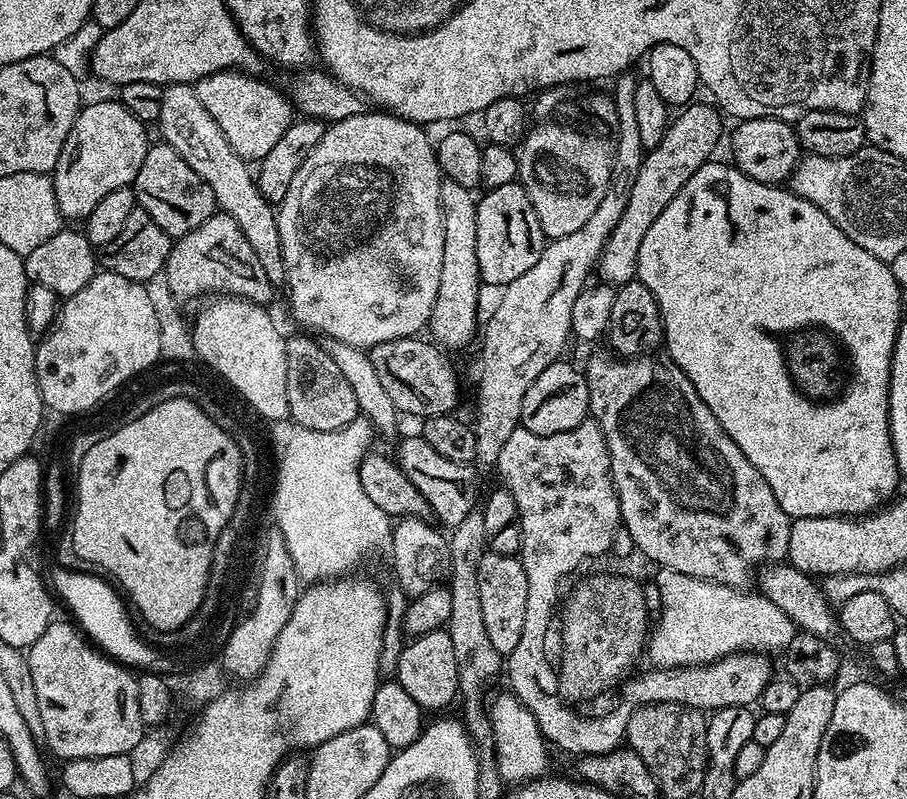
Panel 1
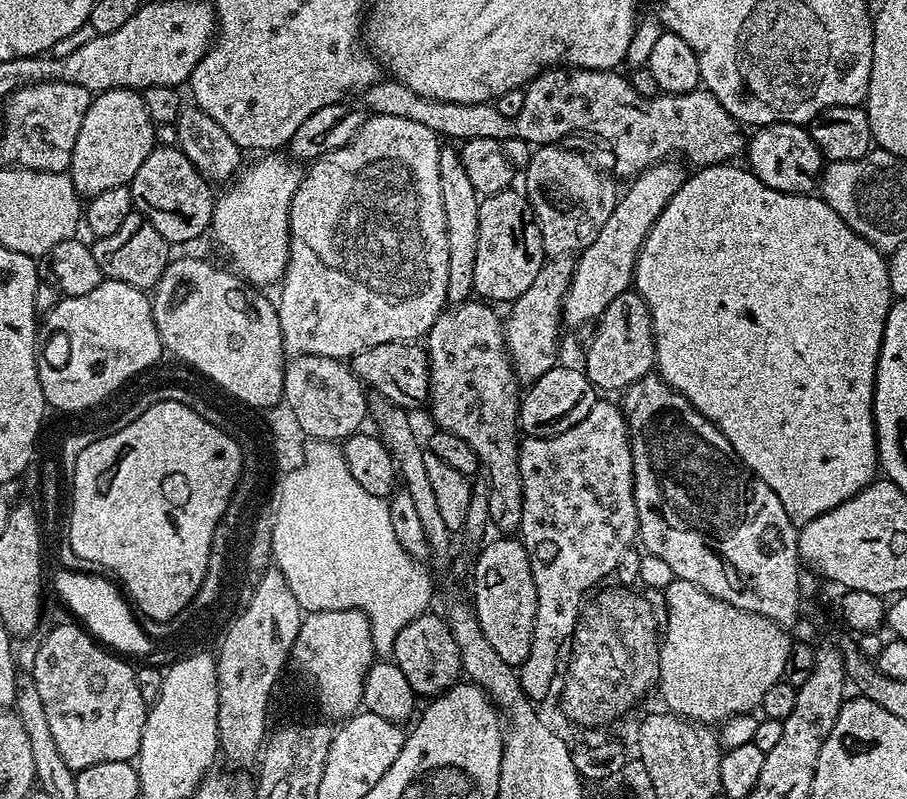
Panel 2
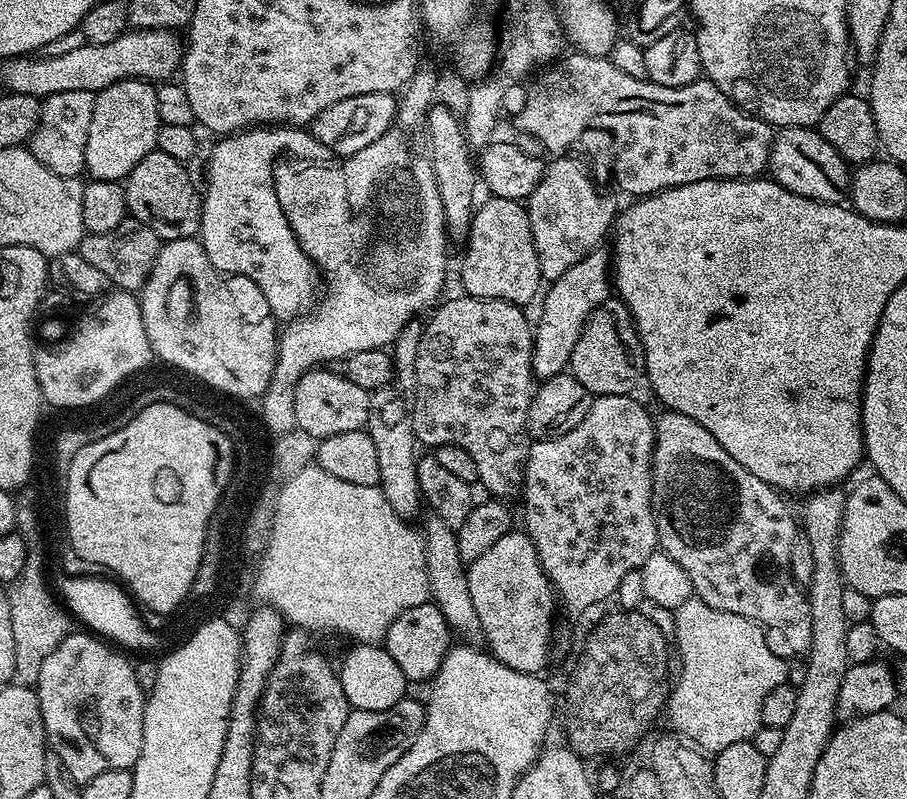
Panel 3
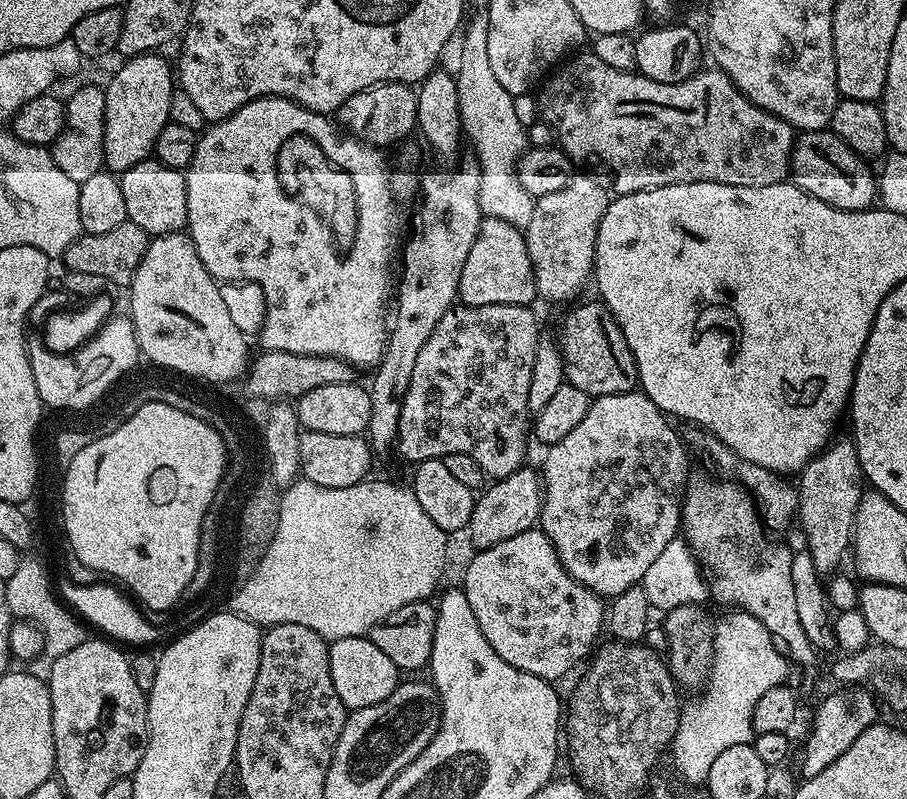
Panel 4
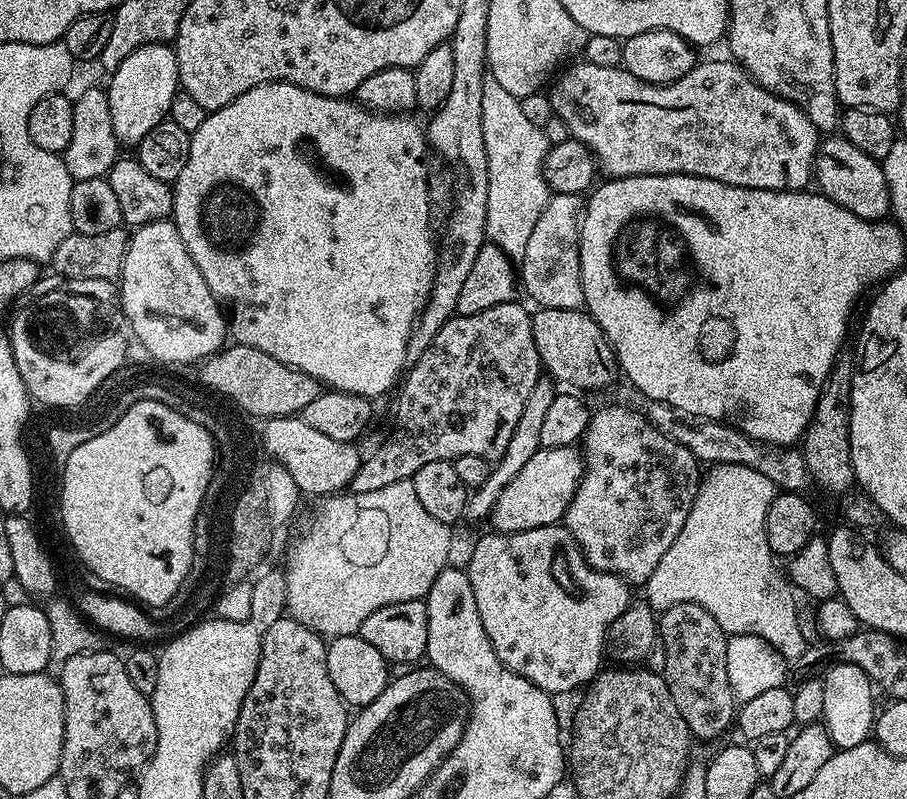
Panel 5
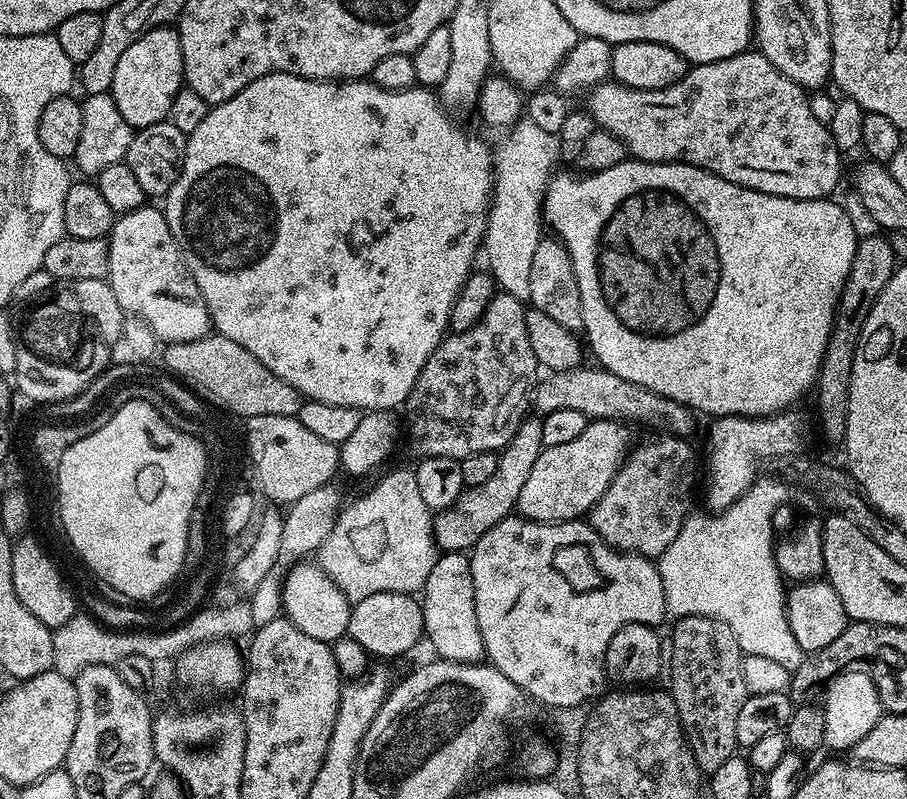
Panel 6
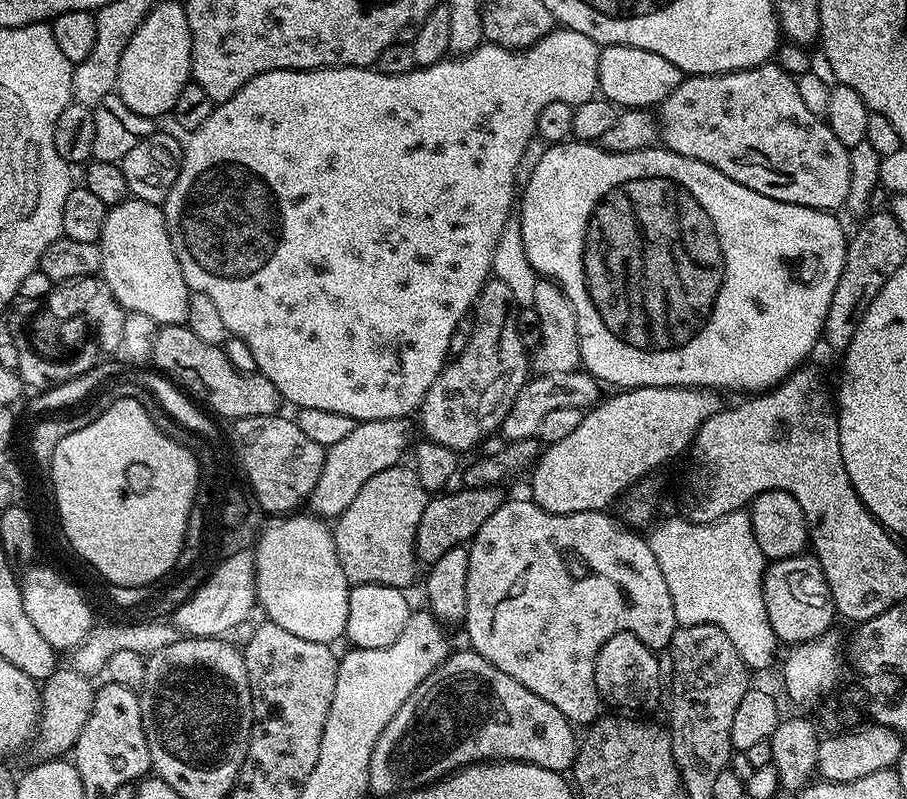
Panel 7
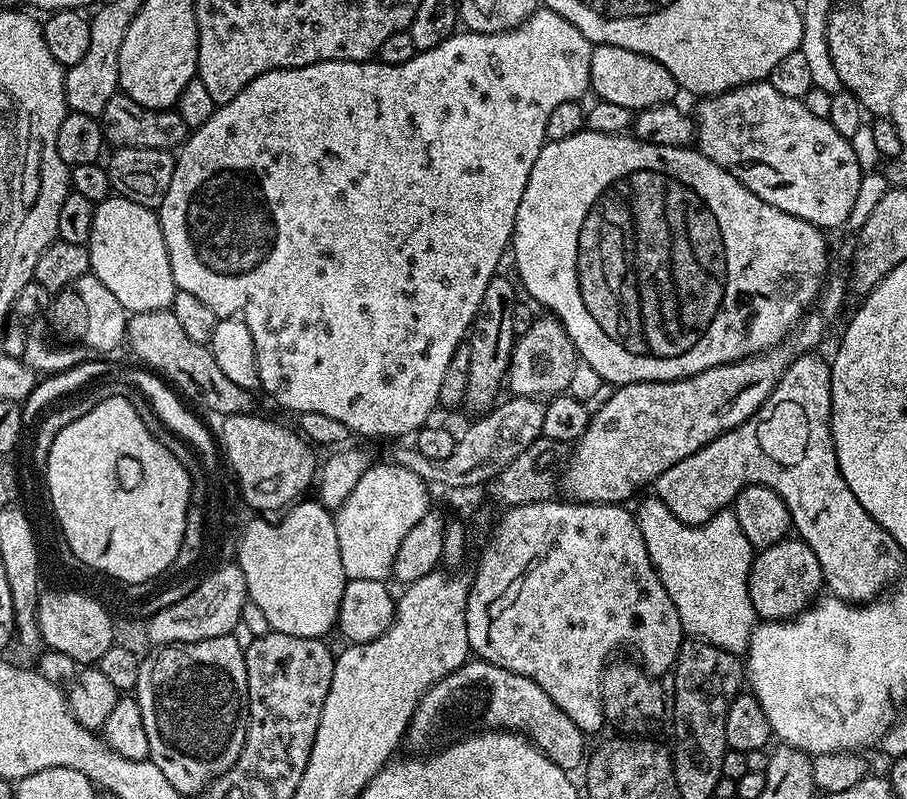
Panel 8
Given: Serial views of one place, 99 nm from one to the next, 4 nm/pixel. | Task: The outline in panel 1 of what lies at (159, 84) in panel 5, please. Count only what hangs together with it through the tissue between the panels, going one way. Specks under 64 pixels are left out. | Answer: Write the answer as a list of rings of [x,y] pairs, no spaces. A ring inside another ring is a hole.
[[[119,99],[85,103],[76,115],[70,143],[62,146],[62,154],[58,154],[56,167],[50,173],[61,217],[65,221],[83,221],[110,190],[135,185],[138,170],[142,170],[142,158],[146,158],[149,147],[145,121],[130,114]]]

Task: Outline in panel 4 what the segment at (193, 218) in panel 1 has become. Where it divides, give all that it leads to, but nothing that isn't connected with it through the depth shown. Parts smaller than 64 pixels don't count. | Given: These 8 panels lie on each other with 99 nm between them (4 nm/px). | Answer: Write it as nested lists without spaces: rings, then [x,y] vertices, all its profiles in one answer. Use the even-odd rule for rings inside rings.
[[[149,158],[138,162],[138,166],[130,166],[130,170],[119,173],[119,178],[128,219],[142,226],[142,230],[146,230],[149,237],[155,238],[171,232],[179,232],[187,225],[186,186],[188,181],[181,169],[171,168],[161,160]]]

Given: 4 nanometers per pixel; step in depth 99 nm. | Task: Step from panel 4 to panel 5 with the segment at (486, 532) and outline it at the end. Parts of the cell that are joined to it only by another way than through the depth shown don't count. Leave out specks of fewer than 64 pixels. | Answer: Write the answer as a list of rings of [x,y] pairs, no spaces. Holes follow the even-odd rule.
[[[575,447],[540,448],[529,458],[526,466],[514,474],[514,479],[498,494],[490,517],[492,532],[514,534],[534,530],[538,526],[560,524],[584,477],[584,458]]]

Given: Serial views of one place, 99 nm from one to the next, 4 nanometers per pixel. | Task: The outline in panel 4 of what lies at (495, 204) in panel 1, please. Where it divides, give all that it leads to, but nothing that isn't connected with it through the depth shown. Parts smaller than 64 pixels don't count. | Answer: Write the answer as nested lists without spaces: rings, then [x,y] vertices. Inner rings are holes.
[[[502,218],[481,219],[478,238],[474,238],[474,247],[466,257],[466,266],[462,266],[462,278],[458,278],[459,303],[470,306],[531,305],[536,299],[534,266],[530,266],[523,231]]]

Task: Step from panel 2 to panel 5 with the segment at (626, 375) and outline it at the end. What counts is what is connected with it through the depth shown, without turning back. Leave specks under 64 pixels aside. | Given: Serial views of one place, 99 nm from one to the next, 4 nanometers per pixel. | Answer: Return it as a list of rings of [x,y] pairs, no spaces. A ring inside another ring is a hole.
[[[540,308],[532,312],[532,333],[534,334],[534,346],[538,346],[538,358],[543,371],[557,385],[567,386],[572,390],[584,390],[580,388],[608,388],[615,382],[616,376],[621,375],[620,364],[616,360],[614,350],[598,322],[587,311],[571,308]]]

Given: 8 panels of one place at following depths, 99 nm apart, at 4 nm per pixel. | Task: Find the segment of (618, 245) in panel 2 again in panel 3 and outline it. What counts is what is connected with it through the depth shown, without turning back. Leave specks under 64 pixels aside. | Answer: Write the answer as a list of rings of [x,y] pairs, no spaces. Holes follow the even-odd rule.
[[[604,250],[586,254],[586,258],[582,258],[582,262],[574,262],[574,266],[570,266],[562,278],[547,285],[542,296],[544,305],[540,308],[540,317],[534,320],[532,374],[537,381],[543,382],[561,375],[571,365],[574,346],[578,346],[578,338],[586,326],[589,314],[602,301],[609,299],[613,288],[614,268],[609,253],[607,256]]]

